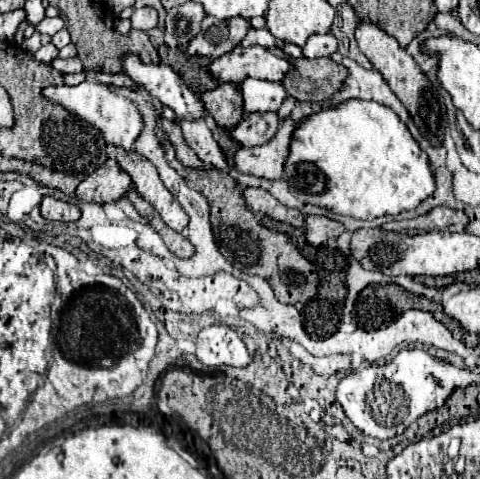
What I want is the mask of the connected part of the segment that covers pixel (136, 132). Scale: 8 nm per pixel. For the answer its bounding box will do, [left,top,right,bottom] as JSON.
[43,83,145,151]

